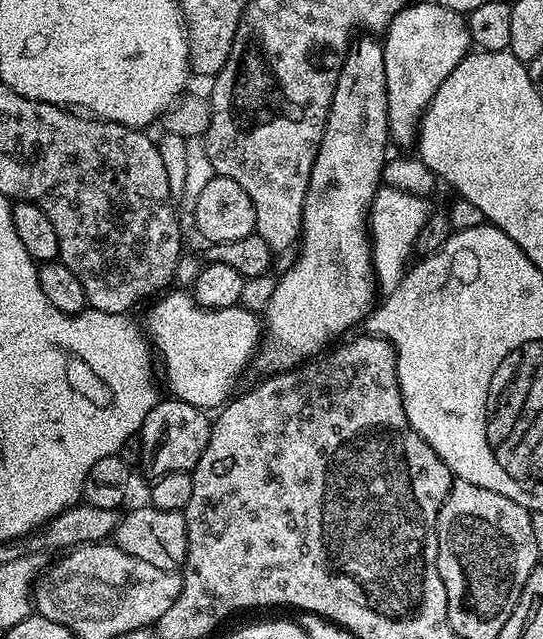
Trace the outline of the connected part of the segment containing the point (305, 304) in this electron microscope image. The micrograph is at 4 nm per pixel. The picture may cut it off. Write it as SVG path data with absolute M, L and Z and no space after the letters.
M369 32L360 36L354 37L349 43L349 51L335 84L335 96L331 100L321 147L311 168L301 217L301 251L297 254L297 263L276 279L274 294L263 311L263 341L259 346L259 362L261 358L260 373L265 376L290 369L302 360L320 355L330 345L329 338L368 318L379 294L367 219L373 197L383 182L382 174L387 161L385 149L391 146L387 68L383 64L385 48L382 39Z

